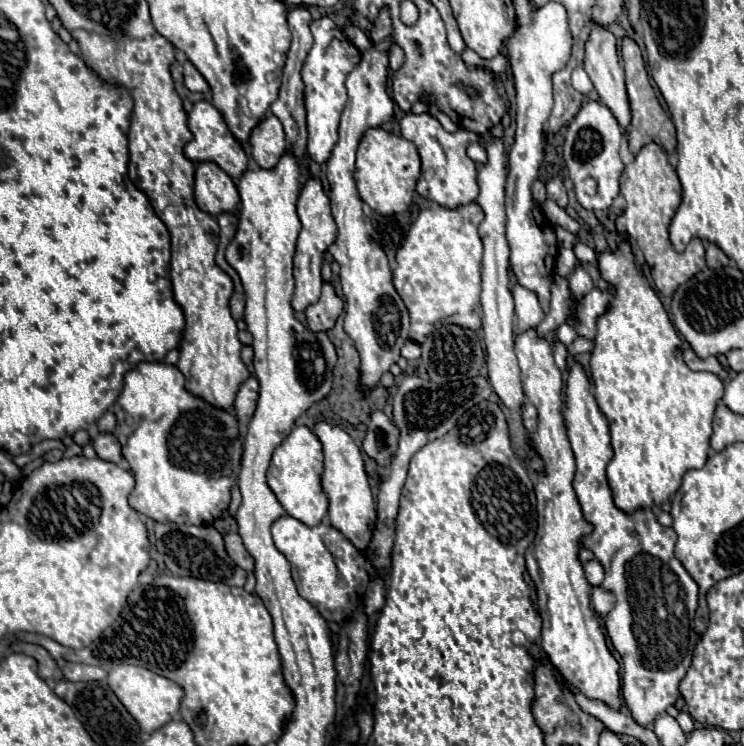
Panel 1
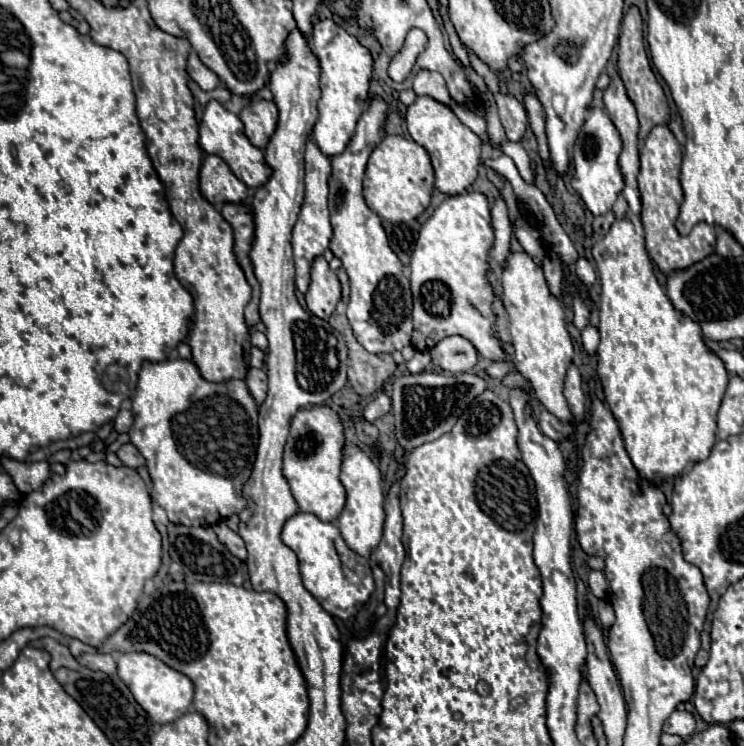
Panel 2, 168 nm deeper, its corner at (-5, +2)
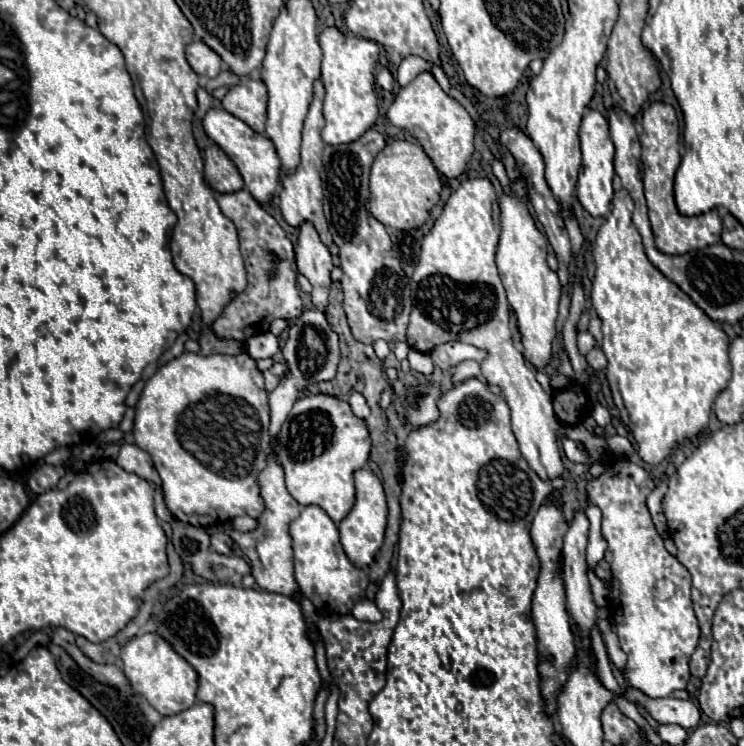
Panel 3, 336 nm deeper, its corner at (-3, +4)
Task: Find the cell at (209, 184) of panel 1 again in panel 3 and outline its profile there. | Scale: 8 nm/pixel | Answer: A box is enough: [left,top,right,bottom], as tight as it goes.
[204,144,244,192]

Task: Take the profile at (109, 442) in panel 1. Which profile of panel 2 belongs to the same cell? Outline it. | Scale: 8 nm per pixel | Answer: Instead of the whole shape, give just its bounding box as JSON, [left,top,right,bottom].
[116,444,144,468]

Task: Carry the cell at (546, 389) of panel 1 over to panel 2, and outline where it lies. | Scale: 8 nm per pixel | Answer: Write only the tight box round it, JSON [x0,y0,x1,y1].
[500,252,574,422]

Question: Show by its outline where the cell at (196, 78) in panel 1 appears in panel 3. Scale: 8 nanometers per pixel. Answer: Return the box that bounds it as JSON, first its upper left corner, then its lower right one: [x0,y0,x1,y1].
[186,38,222,78]

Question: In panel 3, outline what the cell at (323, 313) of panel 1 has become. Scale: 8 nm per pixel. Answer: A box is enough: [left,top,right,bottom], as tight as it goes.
[296,222,332,310]

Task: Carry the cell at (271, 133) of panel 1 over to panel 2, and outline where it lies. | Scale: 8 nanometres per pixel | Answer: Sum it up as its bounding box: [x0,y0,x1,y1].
[240,100,278,148]

